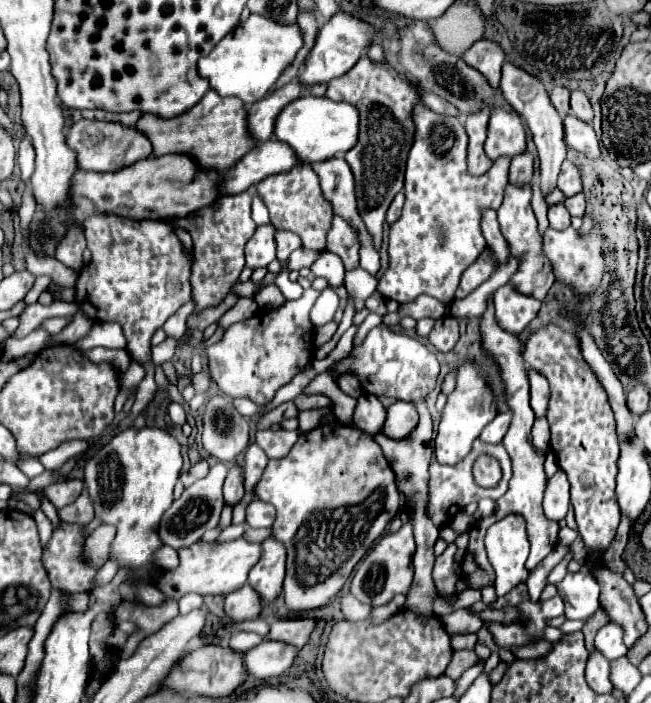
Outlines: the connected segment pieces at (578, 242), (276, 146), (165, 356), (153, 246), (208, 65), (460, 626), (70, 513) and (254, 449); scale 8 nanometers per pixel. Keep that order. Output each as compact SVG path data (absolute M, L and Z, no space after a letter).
M548 228L544 232L544 254L550 258L558 280L570 284L574 292L590 296L596 290L602 274L610 272L604 260L604 248L602 248L604 242L606 240L600 236L600 230L592 230L588 236L580 236L574 228L566 228L566 230Z
M266 140L248 152L234 168L222 174L220 192L244 192L272 174L290 172L294 166L300 166L300 160L292 156L292 148L288 148L288 144L280 144L280 140Z
M168 336L164 342L160 342L158 346L152 346L152 356L156 360L156 364L164 364L166 360L170 360L174 356L174 348L176 348L176 340L172 336Z
M100 212L100 216L88 216L88 220L84 220L84 232L86 232L86 240L88 240L88 250L92 252L92 262L80 270L80 276L76 282L76 304L88 318L92 318L96 322L100 322L100 320L118 322L122 326L124 336L128 340L128 348L126 348L128 354L146 370L144 380L138 384L136 402L132 408L134 410L132 414L138 416L138 412L142 412L156 394L154 364L152 364L152 356L150 356L150 338L152 338L154 330L162 328L166 318L176 314L178 308L184 306L192 298L192 288L190 288L192 260L190 260L190 256L184 254L182 244L176 238L174 228L168 222L128 220L126 216L108 216L108 214Z
M250 14L250 18L220 40L208 56L198 60L198 72L220 96L238 96L246 104L254 104L274 88L278 76L292 64L302 46L304 36L298 22L278 24L266 16Z
M457 609L441 618L448 634L477 633L483 621L468 609Z
M82 492L76 500L76 504L70 504L70 506L64 506L58 510L58 516L62 522L66 524L90 524L94 520L94 510L92 510L92 502L88 498L86 492Z
M250 444L246 448L246 454L244 454L244 466L242 466L242 472L244 472L244 488L246 492L252 492L254 486L258 484L260 476L264 474L264 468L268 466L268 456L262 452L262 448L258 448L256 444Z

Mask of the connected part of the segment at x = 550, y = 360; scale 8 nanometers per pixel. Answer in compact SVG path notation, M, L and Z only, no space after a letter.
M556 326L540 328L524 346L524 362L550 382L550 410L546 412L552 430L550 446L572 486L570 496L578 532L590 550L604 550L620 524L620 508L616 504L618 434L606 392L584 362L574 332L564 332Z

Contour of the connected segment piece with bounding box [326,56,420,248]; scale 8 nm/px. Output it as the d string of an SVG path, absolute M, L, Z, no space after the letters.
M360 58L358 64L344 76L330 80L326 96L332 100L344 100L356 104L360 110L360 138L358 144L346 152L346 162L350 164L356 178L356 198L360 214L368 232L374 236L376 248L382 242L384 216L394 200L394 196L404 188L406 158L414 140L414 124L410 112L414 104L420 102L416 88L396 70L386 64L374 64L370 58Z

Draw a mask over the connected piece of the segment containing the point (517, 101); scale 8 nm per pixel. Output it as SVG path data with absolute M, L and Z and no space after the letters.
M506 62L502 66L502 82L500 82L500 90L506 98L506 102L520 114L526 118L530 132L534 134L534 142L538 148L538 156L540 156L540 190L544 194L544 198L556 188L556 180L560 174L560 164L566 158L566 144L564 144L564 126L562 126L562 116L556 112L556 108L552 108L550 96L544 90L542 82L524 72L522 68Z

